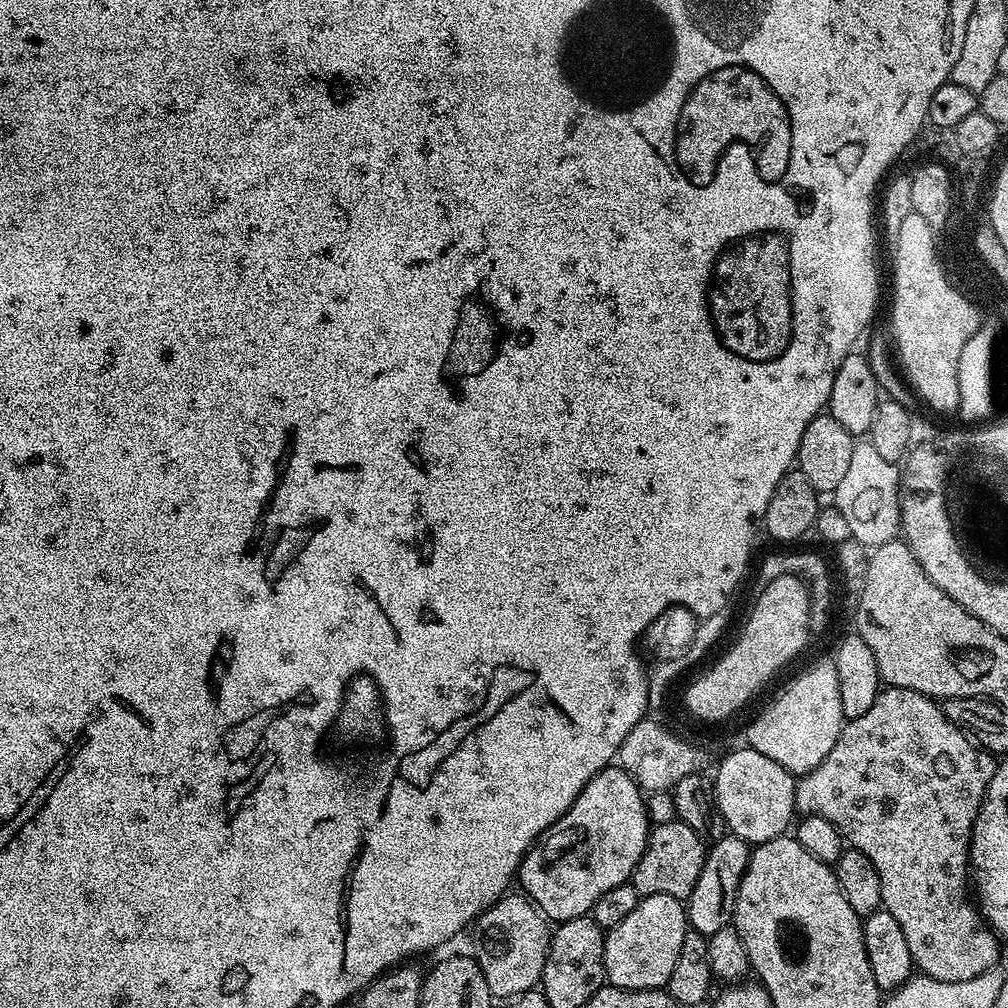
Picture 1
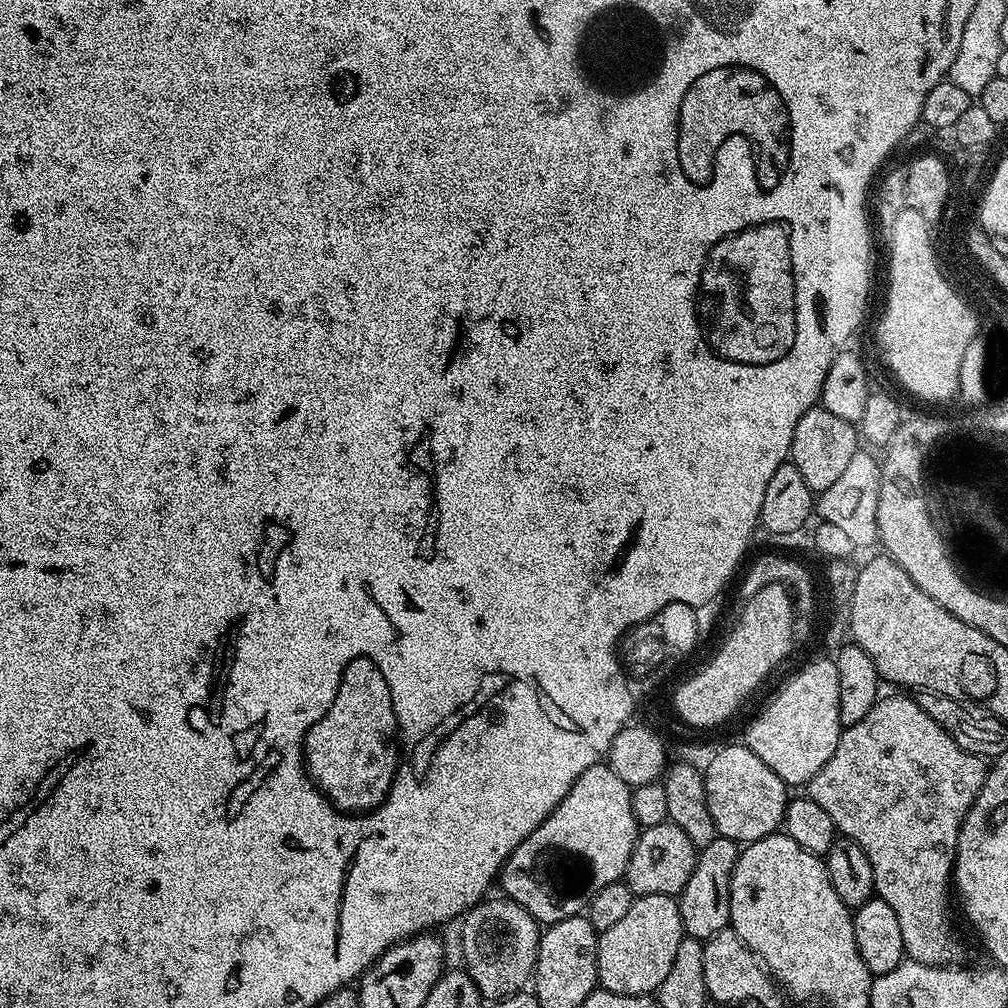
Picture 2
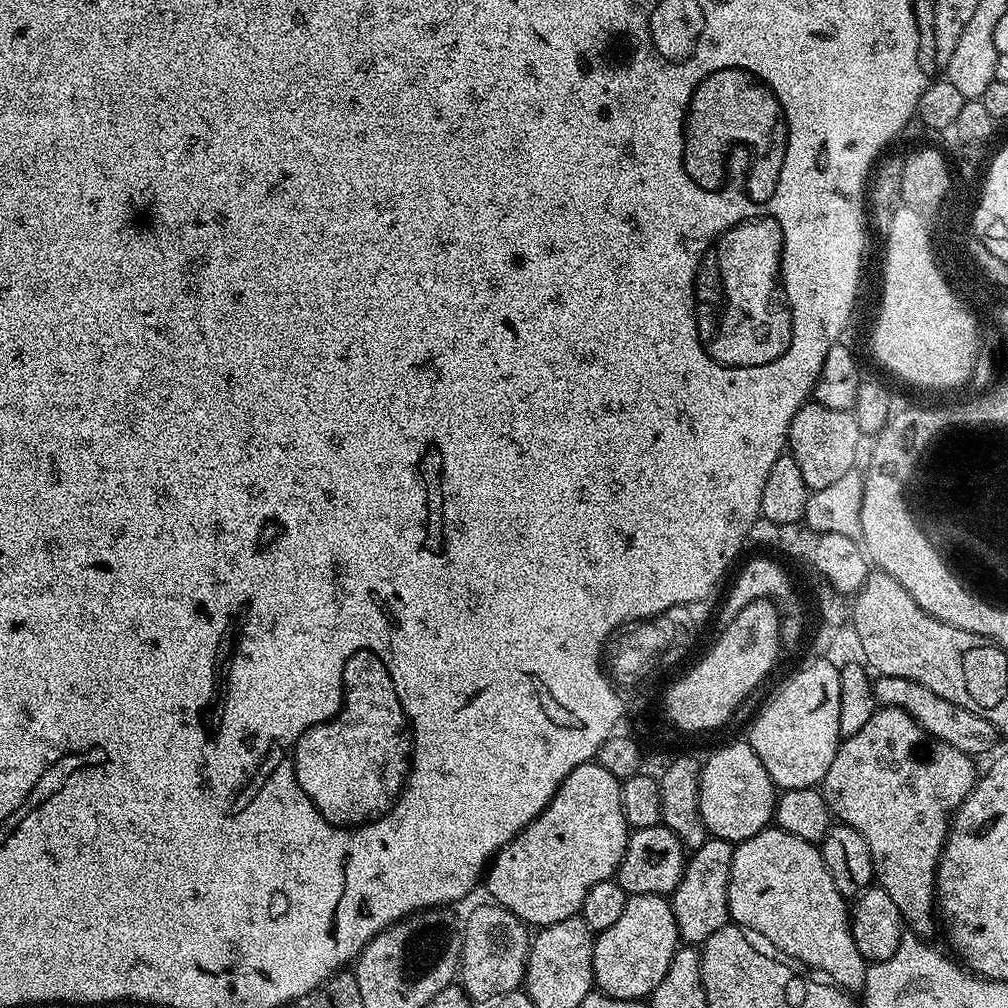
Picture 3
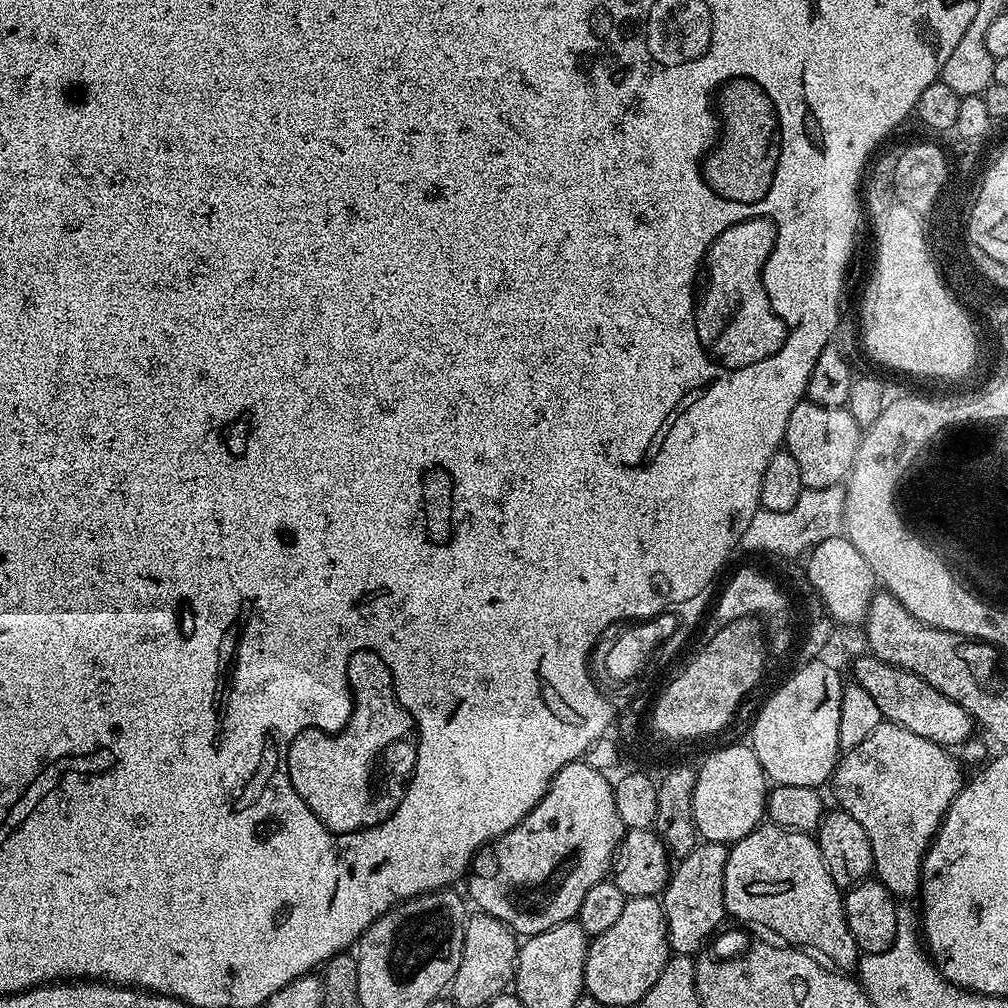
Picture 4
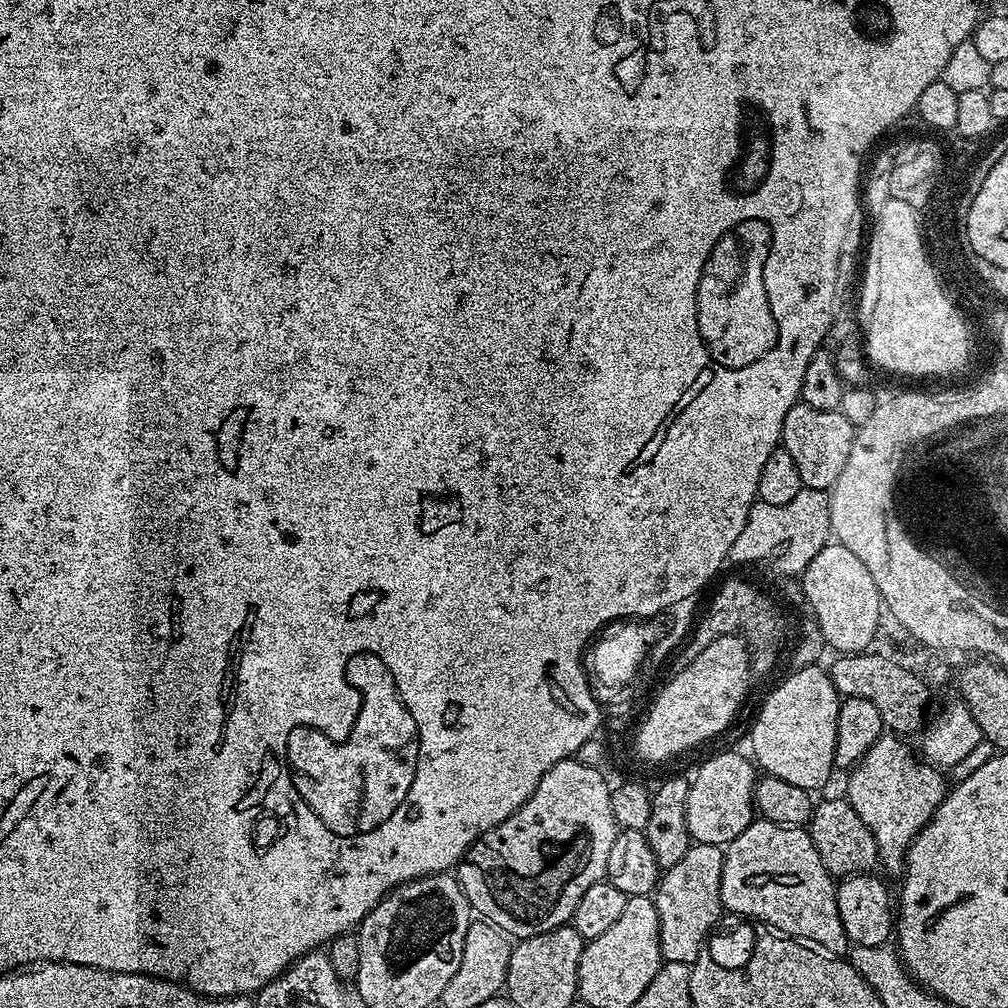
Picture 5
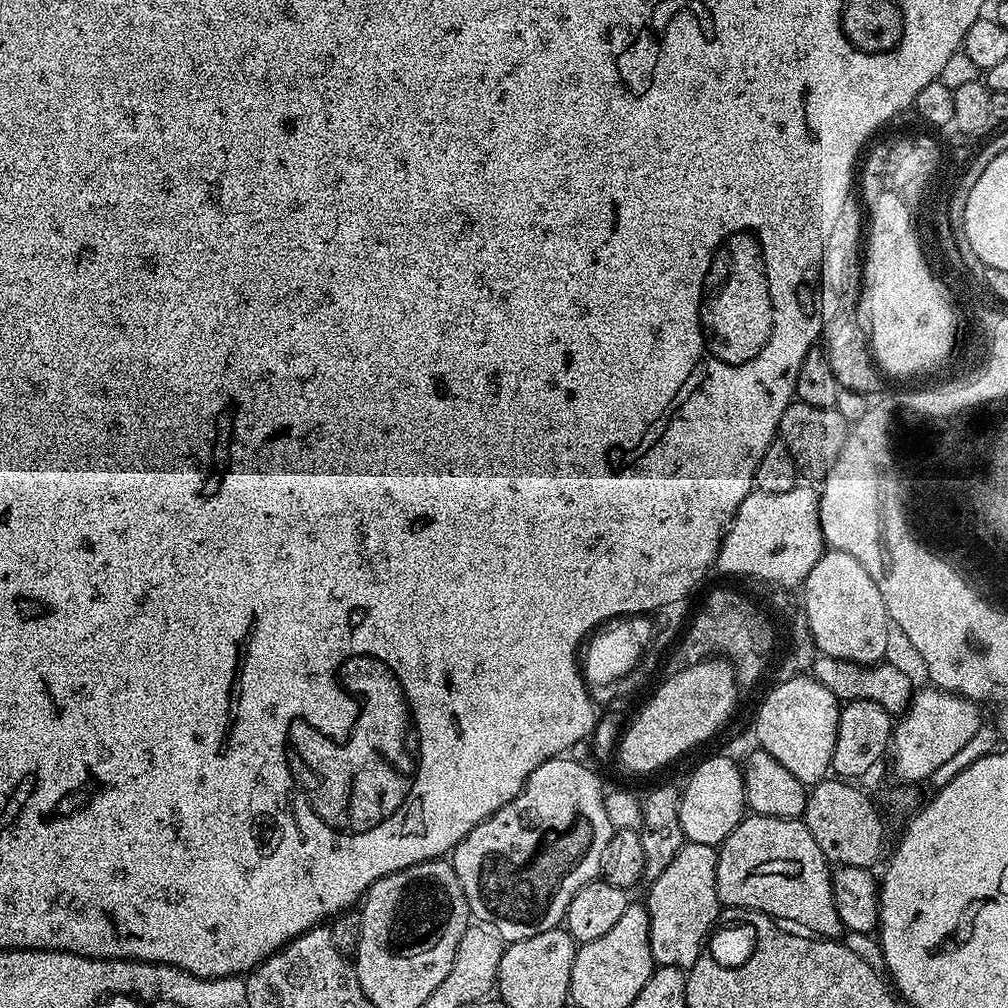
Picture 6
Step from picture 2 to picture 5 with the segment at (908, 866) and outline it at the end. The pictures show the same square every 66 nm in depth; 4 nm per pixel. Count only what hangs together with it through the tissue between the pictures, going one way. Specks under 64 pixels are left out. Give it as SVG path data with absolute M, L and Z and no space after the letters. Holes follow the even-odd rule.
M881 734L878 742L847 773L846 793L848 804L854 806L858 818L874 834L879 863L896 874L903 873L908 848L950 791L950 784L944 781L945 773L915 751L912 753L900 740L903 739L896 734Z

